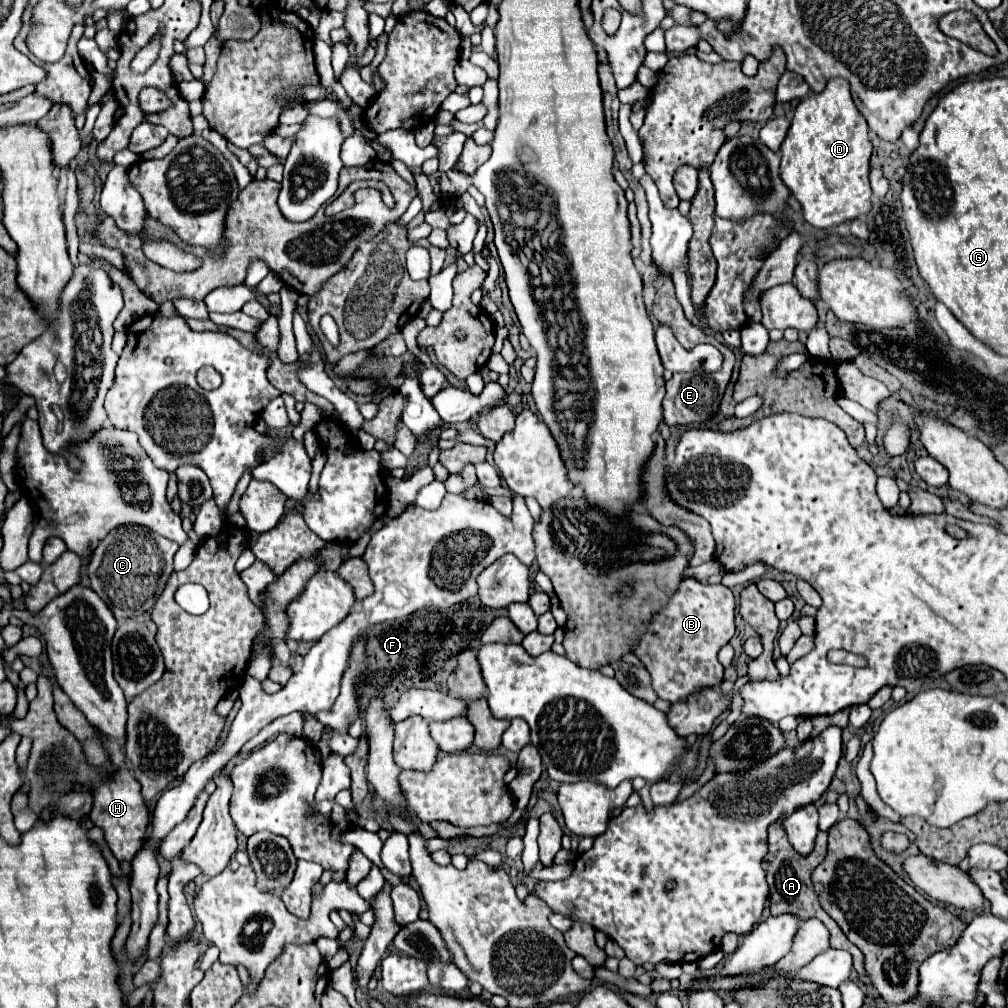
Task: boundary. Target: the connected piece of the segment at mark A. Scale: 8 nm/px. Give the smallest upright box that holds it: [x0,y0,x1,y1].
[764,821,878,1001]

